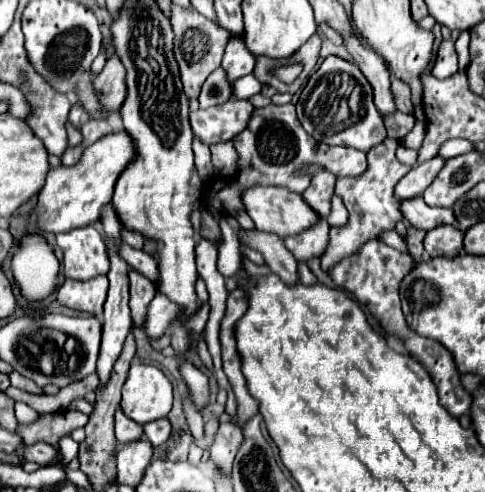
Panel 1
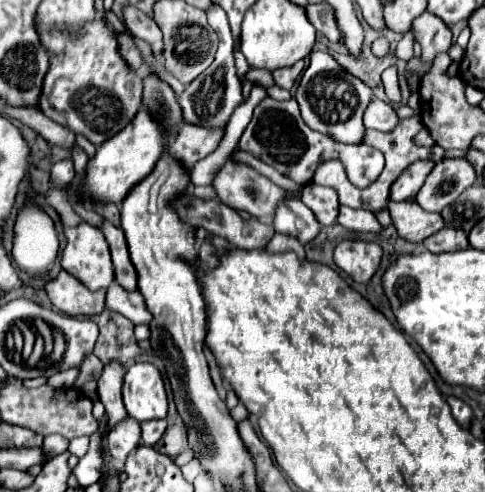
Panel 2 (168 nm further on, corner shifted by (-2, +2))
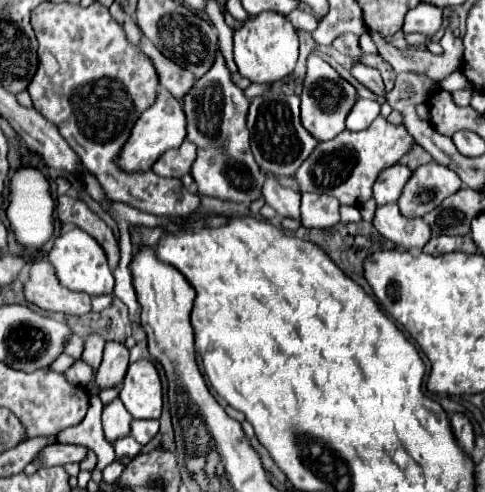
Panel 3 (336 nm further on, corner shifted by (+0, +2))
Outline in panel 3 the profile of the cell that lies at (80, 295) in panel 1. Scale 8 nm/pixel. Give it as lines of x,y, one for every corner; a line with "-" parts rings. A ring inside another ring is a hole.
48,260
32,262
28,280
24,282
24,298
26,298
26,302
30,302
46,312
82,316
92,310
88,294
72,292
72,290
60,286

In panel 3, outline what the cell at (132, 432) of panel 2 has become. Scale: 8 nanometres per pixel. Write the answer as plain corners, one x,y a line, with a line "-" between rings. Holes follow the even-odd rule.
114,398
110,404
104,406
102,424
104,424
104,434
110,442
116,440
116,436
128,436
130,422
132,422
132,416
128,414
120,398

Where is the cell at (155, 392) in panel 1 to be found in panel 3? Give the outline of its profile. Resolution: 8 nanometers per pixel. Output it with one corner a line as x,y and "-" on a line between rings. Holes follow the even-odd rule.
136,360
128,366
120,400
134,418
160,418
162,384
156,366
150,360

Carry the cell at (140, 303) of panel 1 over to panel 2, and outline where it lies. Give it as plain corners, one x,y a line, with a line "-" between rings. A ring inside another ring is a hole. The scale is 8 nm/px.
104,222
102,232
110,244
112,252
112,263
115,280
126,290
134,292
138,288
138,278
136,270
130,260
128,244
124,240
124,232
121,228
114,228
110,222

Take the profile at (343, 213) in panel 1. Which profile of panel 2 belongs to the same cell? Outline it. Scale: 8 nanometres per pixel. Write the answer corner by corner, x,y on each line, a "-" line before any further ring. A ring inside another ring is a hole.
340,206
340,214
338,214
338,224
342,224
344,228
352,230
352,232
372,232
378,234
382,232
382,224
376,220
376,216
372,212
366,210
352,210
346,206

